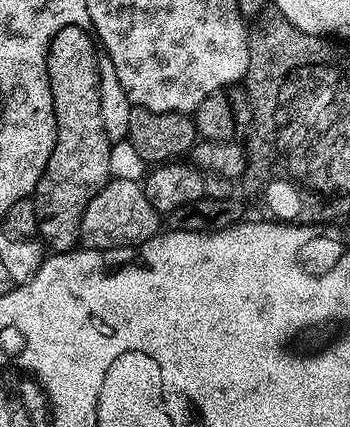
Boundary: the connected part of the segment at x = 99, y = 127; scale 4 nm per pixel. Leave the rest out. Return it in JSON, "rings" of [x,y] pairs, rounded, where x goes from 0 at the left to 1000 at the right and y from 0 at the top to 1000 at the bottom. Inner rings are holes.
{"rings":[[[189,61],[177,70],[166,70],[166,80],[154,80],[137,110],[137,190],[143,192],[143,220],[154,230],[160,330],[154,333],[154,351],[143,361],[143,379],[131,379],[131,398],[97,452],[103,508],[109,511],[103,541],[111,560],[151,593],[200,590],[229,571],[234,501],[246,501],[246,482],[257,482],[269,454],[280,454],[280,445],[303,438],[317,415],[320,337],[291,286],[286,131],[280,129],[277,96],[254,68]]]}

